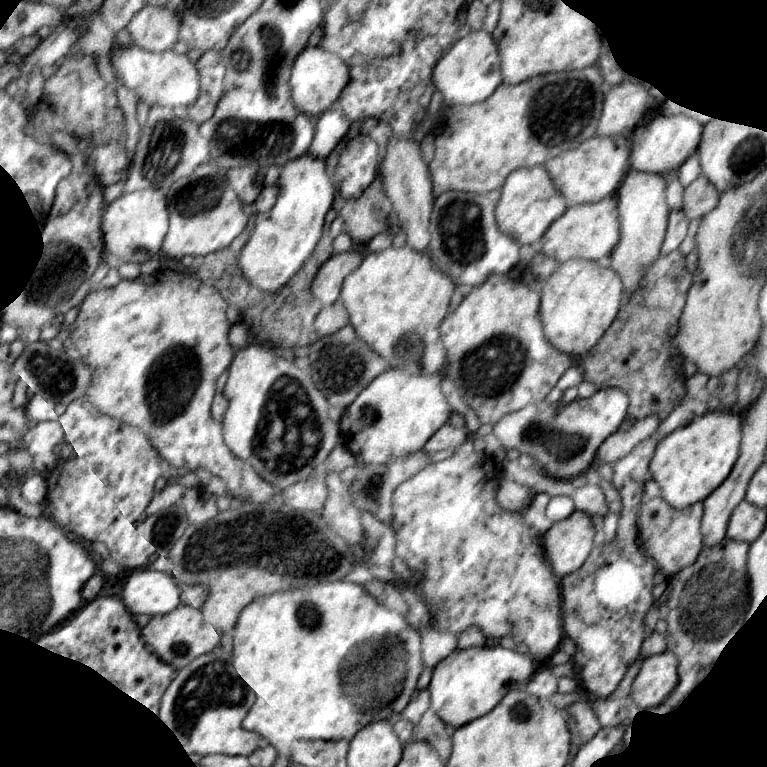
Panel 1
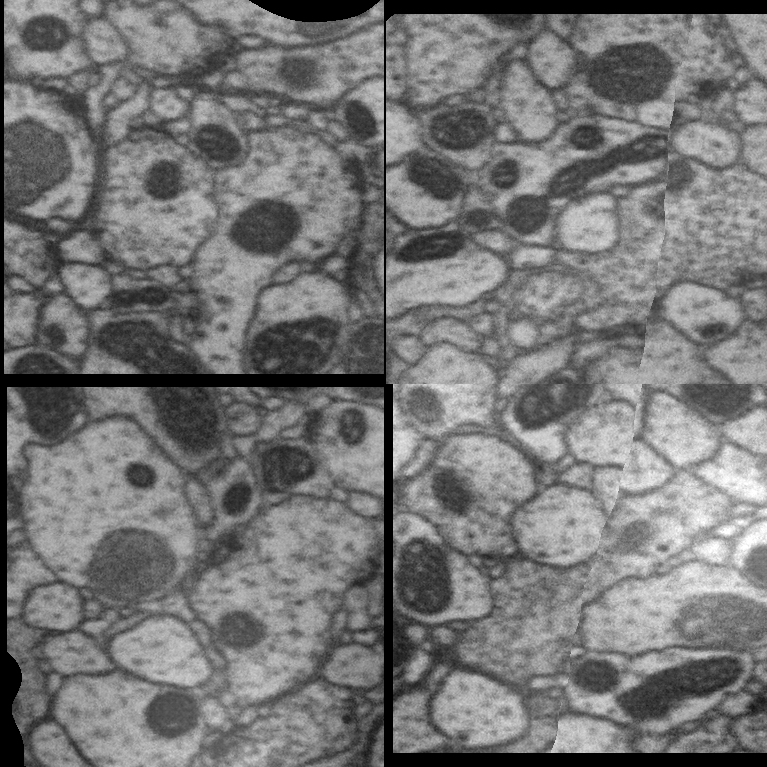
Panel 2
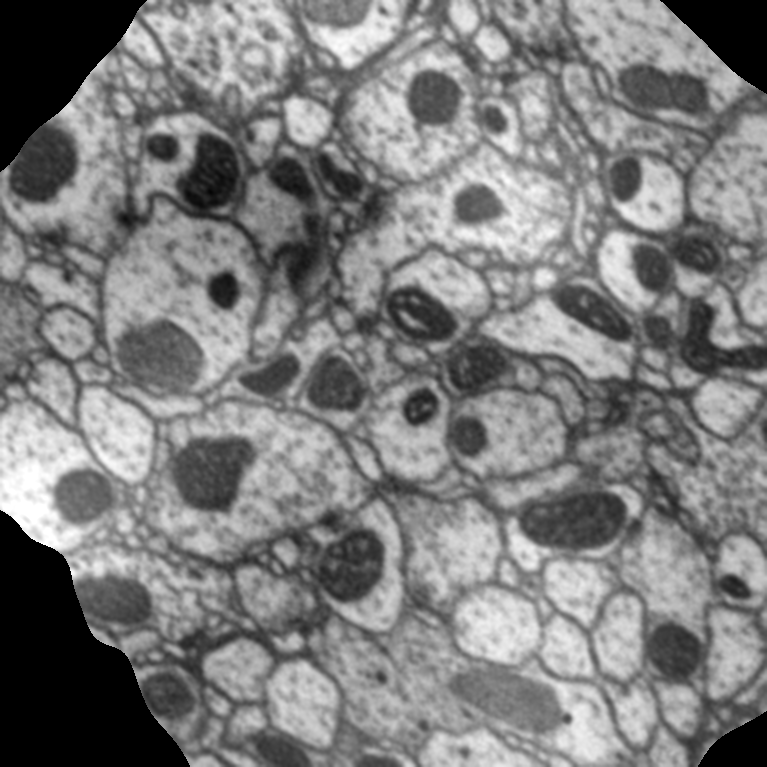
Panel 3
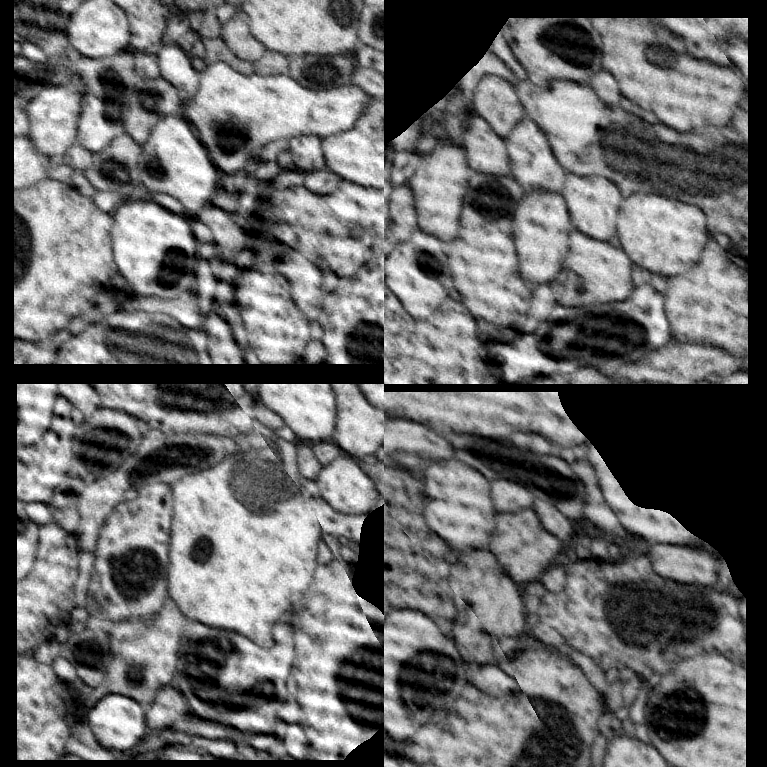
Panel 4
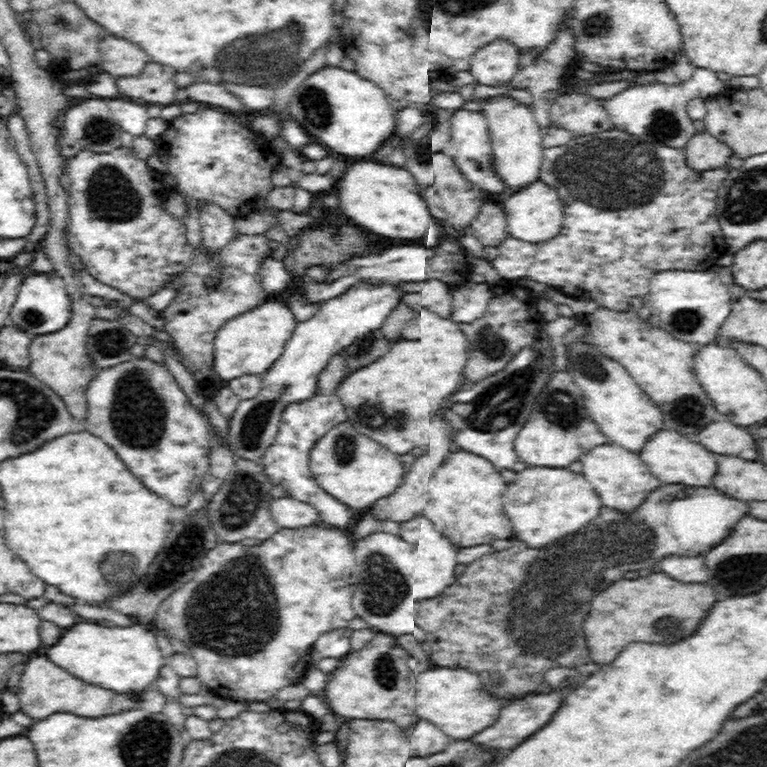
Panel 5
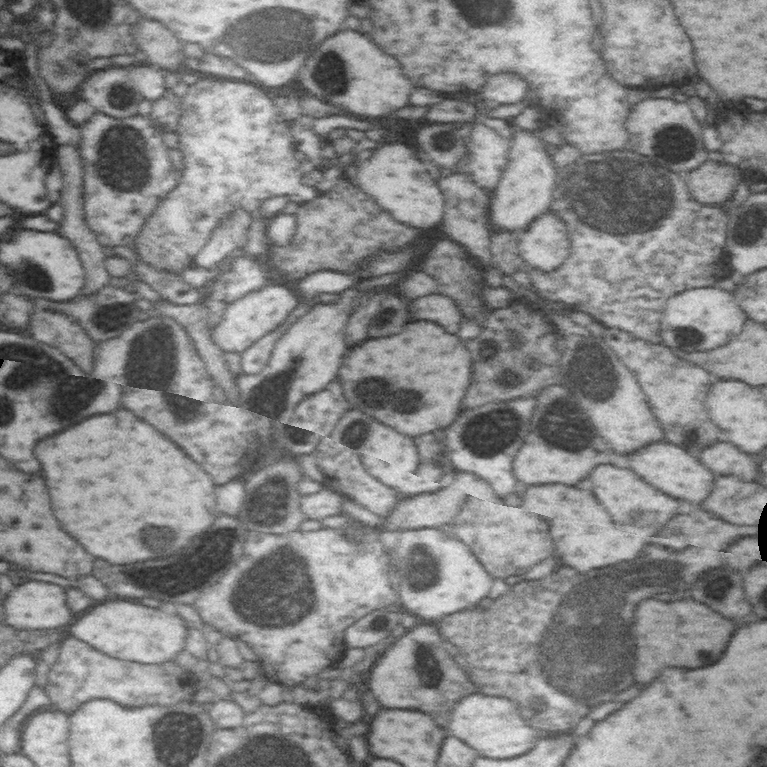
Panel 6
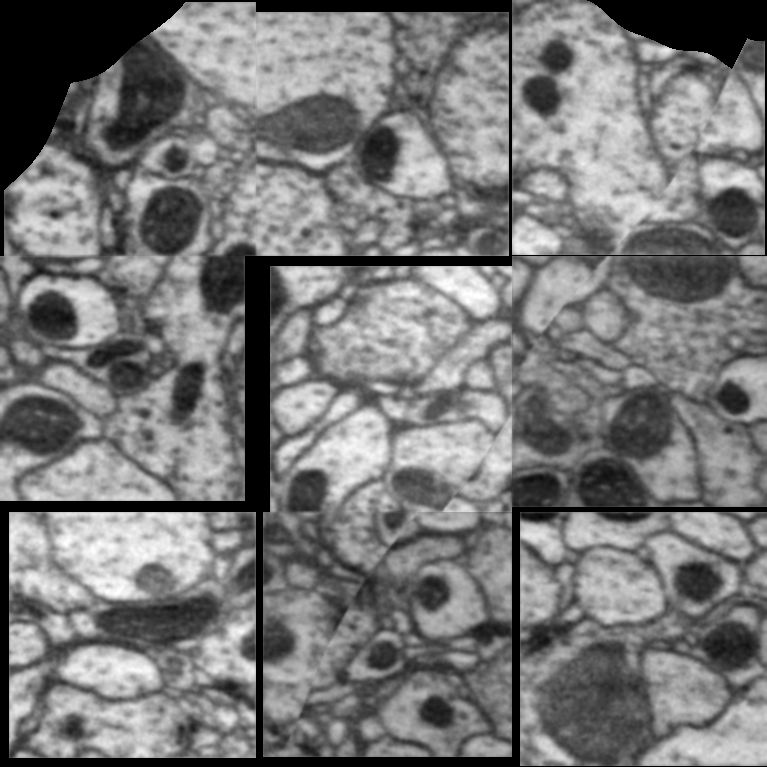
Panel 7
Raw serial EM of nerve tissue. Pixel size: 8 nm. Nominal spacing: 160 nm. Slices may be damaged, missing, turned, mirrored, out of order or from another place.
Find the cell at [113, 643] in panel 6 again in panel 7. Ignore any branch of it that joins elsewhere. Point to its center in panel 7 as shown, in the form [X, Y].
[112, 671]

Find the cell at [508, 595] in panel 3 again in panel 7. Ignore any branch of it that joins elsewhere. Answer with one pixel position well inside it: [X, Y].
[614, 588]

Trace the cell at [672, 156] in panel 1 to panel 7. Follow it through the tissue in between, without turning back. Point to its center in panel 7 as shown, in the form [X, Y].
[720, 532]

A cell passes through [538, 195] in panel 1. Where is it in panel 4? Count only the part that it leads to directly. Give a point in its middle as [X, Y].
[594, 272]

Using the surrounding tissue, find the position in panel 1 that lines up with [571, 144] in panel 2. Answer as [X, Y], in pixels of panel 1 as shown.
[243, 69]

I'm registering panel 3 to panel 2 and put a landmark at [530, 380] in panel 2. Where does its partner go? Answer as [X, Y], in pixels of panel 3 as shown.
[591, 479]

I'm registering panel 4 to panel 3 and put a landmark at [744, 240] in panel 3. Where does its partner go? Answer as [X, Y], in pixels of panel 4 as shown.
[60, 194]

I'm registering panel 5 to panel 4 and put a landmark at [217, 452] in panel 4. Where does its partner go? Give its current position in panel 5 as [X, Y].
[166, 566]

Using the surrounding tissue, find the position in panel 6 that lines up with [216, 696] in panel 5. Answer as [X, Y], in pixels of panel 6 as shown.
[251, 677]

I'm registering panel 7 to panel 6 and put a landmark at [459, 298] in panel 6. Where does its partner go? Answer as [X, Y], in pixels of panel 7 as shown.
[509, 395]

